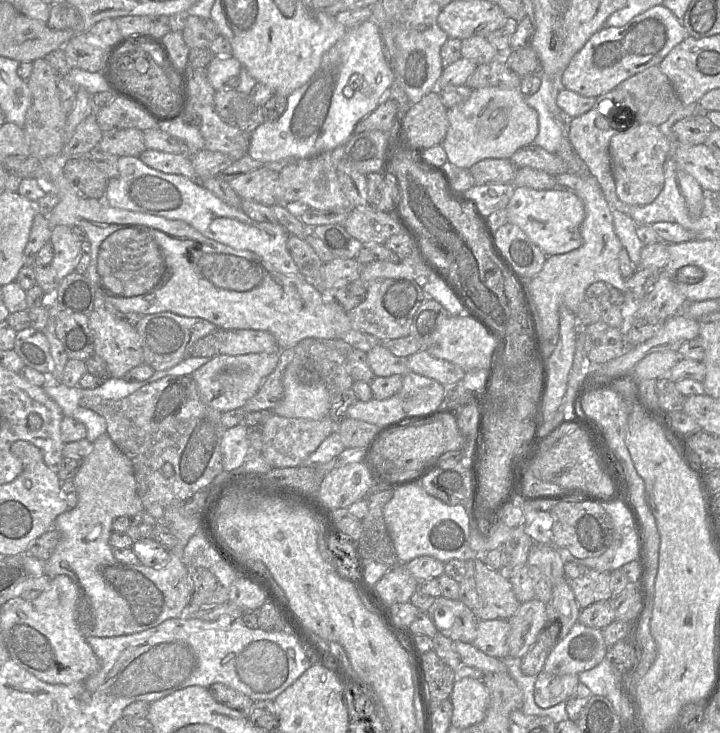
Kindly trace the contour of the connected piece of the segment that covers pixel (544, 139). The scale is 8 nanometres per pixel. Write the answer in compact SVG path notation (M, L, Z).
M540 73L541 85L539 90L528 97L526 103L538 114L539 132L535 144L550 153L556 154L564 133L564 126L569 118L556 104L558 92L562 89L560 78L550 77Z

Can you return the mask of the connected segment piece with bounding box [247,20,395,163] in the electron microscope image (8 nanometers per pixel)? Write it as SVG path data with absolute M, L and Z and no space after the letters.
M367 20L355 28L348 29L323 55L320 67L310 80L287 97L284 114L276 121L262 123L251 133L247 155L266 163L282 159L310 158L331 152L348 142L357 123L384 102L387 91L394 82L395 73L385 57L378 26L372 20Z

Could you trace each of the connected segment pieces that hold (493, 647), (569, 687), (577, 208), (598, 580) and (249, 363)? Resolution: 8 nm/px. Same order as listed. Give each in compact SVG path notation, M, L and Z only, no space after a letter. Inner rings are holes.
M508 619L479 620L477 636L472 645L488 656L503 659L508 656Z
M543 670L537 675L534 684L534 701L540 708L550 708L574 697L578 675L553 675Z
M515 187L506 210L508 222L520 227L547 256L565 254L583 244L581 226L585 219L585 207L575 191Z
M572 561L564 562L564 577L571 587L580 610L612 598L610 572L601 572Z
M250 353L245 355L217 354L193 374L201 399L210 407L224 413L242 408L260 388L279 362L279 353Z

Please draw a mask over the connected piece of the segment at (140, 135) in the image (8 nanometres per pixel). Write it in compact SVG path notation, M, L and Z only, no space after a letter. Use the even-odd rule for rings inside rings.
M126 128L106 132L103 134L98 148L118 157L139 157L146 150L144 131L136 128Z

